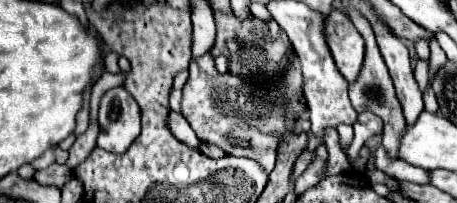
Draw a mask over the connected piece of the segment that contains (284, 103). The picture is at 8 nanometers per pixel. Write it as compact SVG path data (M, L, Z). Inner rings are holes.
M206 52L200 58L192 58L190 62L190 76L188 82L182 90L182 116L188 120L196 136L204 142L220 146L226 154L234 156L246 156L262 164L264 172L270 174L274 168L274 158L276 158L276 142L278 136L284 132L284 118L288 112L304 112L300 108L300 98L302 98L302 74L300 74L300 64L294 60L290 66L288 74L280 84L258 84L258 82L248 82L236 76L228 74L218 74L214 68L214 58ZM226 136L236 136L242 140L248 140L254 148L236 148L232 146Z

